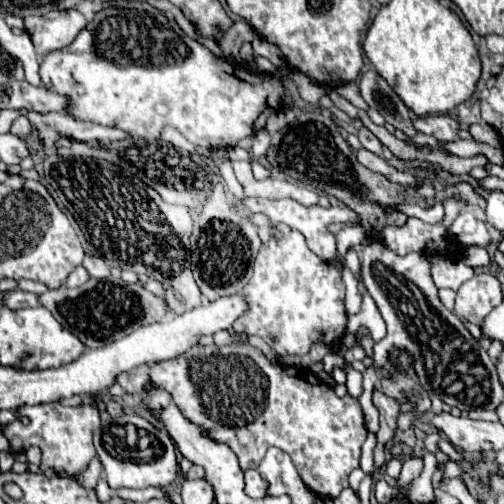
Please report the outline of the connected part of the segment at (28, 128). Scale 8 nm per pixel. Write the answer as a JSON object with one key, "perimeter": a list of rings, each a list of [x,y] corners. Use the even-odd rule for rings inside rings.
{"perimeter":[[[18,116],[16,126],[12,126],[10,132],[16,134],[16,136],[30,136],[32,134],[32,124],[30,124],[30,120],[26,116]]]}

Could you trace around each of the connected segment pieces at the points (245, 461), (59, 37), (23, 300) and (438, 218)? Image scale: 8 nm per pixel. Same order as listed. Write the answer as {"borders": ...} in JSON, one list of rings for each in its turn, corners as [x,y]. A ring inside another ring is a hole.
{"borders":[[[[252,344],[208,348],[194,346],[172,360],[152,364],[150,382],[156,388],[168,390],[186,418],[192,418],[192,422],[204,426],[218,442],[226,442],[236,452],[242,470],[256,468],[260,464],[260,456],[266,454],[266,446],[278,446],[290,454],[296,470],[312,492],[326,498],[336,498],[348,486],[350,472],[358,468],[360,448],[368,436],[360,402],[350,394],[338,398],[334,390],[318,380],[318,376],[314,376],[314,372],[308,368],[270,362]]],[[[79,8],[50,10],[46,14],[31,14],[24,18],[25,30],[34,42],[38,56],[68,46],[86,22],[88,20]]],[[[12,290],[4,296],[4,306],[10,310],[20,310],[20,308],[28,308],[28,306],[40,306],[38,304],[38,296],[30,294],[30,292],[22,292],[22,290]]],[[[404,204],[404,206],[396,206],[396,210],[402,210],[410,216],[416,216],[428,224],[440,224],[444,220],[444,206],[442,204],[436,204],[432,208],[420,208],[414,204]]]]}

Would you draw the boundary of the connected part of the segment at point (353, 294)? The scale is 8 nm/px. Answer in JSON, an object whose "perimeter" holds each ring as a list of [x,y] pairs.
{"perimeter":[[[340,266],[340,272],[342,272],[342,278],[346,282],[346,312],[348,314],[358,314],[360,304],[362,304],[362,296],[360,296],[360,290],[358,290],[358,280],[348,266]]]}

